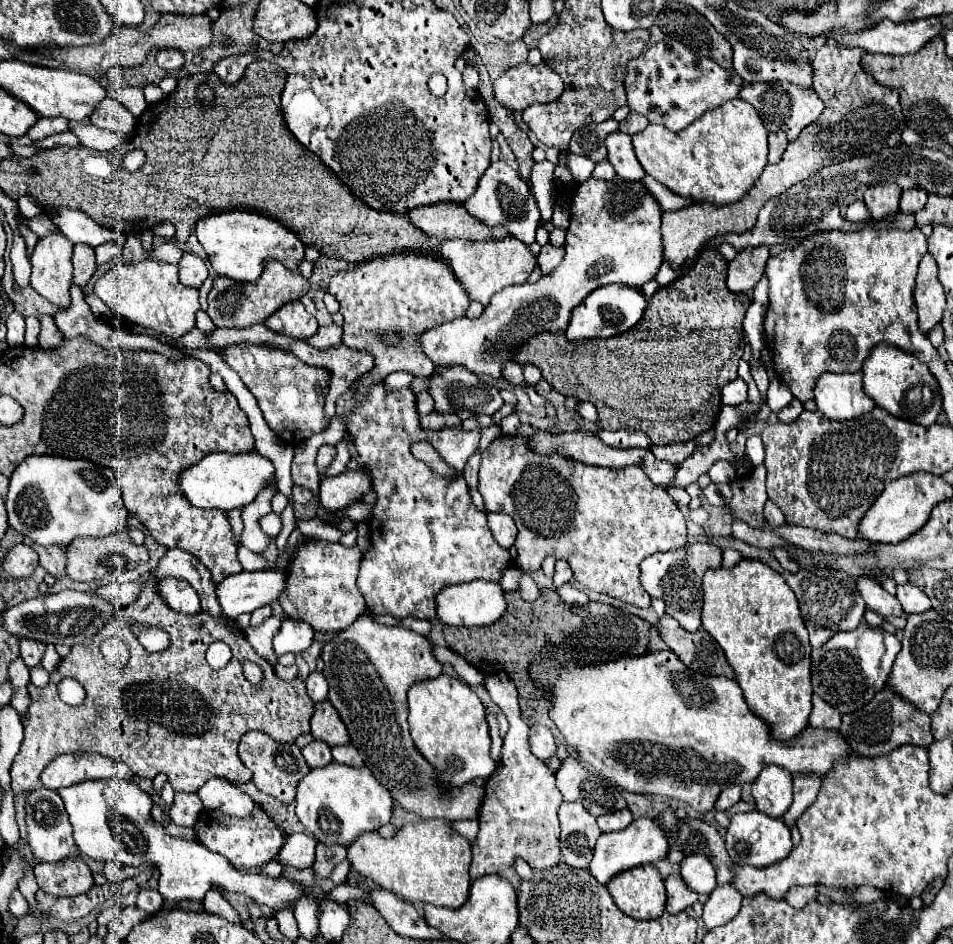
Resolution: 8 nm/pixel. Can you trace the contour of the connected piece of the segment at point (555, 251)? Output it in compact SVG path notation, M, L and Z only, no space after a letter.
M546 244L536 258L538 258L538 268L540 268L542 276L546 276L546 274L550 274L550 272L560 264L560 260L564 258L564 248L556 248L556 246L552 246L552 244Z

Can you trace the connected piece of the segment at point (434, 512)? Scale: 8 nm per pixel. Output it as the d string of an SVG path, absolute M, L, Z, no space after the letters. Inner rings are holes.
M356 378L346 392L336 400L336 414L344 416L348 434L354 436L358 456L350 458L346 472L364 470L372 478L372 490L376 492L376 504L372 508L370 516L370 548L368 558L362 560L360 576L358 576L358 588L362 596L366 598L366 606L372 614L390 614L394 618L436 618L436 604L434 596L454 584L472 582L472 580L492 580L498 582L506 570L506 566L512 564L510 552L504 550L500 544L496 544L488 524L486 516L478 512L478 508L472 504L470 490L466 486L466 480L462 476L464 464L468 458L478 450L480 444L480 432L462 430L462 426L446 426L440 430L424 430L420 424L420 414L416 412L416 394L412 388L402 388L388 392L384 382L374 382L362 402L354 400L354 392L358 388L360 378ZM416 440L430 440L432 446L438 450L438 454L458 472L456 478L442 478L434 474L424 462L416 460L410 452L410 444Z

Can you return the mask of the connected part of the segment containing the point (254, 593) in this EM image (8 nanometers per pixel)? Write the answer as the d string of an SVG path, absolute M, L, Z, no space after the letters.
M268 568L258 572L240 572L228 576L216 586L218 602L226 616L236 618L244 612L254 612L280 598L286 588L286 572Z

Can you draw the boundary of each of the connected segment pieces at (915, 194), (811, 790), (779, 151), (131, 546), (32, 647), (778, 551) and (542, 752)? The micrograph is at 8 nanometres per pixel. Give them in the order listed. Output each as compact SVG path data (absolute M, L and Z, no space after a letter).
M904 190L900 200L900 212L910 214L910 212L922 210L926 204L926 198L928 198L926 190Z
M806 774L794 776L794 800L792 800L792 806L784 814L784 822L788 828L794 828L802 812L816 800L820 784L822 782L818 776L806 776Z
M780 130L780 132L770 132L768 134L768 144L770 144L770 156L768 156L768 162L770 164L776 164L780 162L786 146L788 146L788 138L786 134Z
M120 530L110 534L108 538L76 538L68 544L66 548L66 572L72 580L80 580L80 582L88 582L88 580L100 580L106 574L118 574L124 570L132 570L138 564L148 562L148 548L142 544L134 544L128 536L128 530Z
M28 638L20 640L20 656L22 656L22 660L26 662L28 668L34 668L34 666L40 664L40 658L42 658L44 650L46 650L44 642L28 640Z
M774 548L772 550L772 554L774 554L774 558L782 564L782 568L784 570L788 570L788 572L796 572L800 566L798 566L798 562L784 550L784 548Z
M536 724L530 728L530 746L532 754L540 760L550 760L552 756L556 756L556 740L546 726Z

